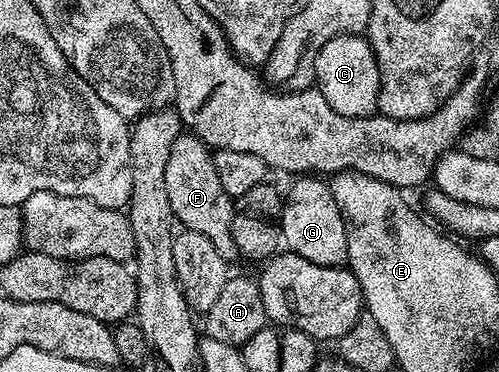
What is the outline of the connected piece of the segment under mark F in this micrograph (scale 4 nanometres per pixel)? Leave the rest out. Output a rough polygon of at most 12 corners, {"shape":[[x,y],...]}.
{"shape":[[179,135],[164,167],[177,224],[239,260],[214,153]]}

